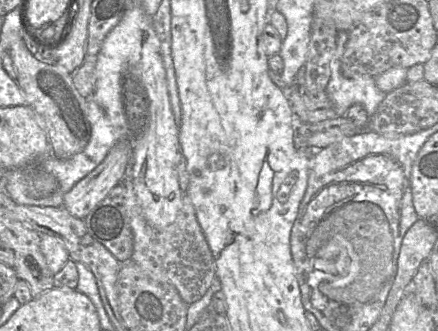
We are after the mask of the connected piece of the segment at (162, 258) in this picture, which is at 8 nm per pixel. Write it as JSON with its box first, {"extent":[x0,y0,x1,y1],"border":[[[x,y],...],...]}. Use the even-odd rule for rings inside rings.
{"extent":[124,180,216,305],"border":[[[124,180],[126,187],[127,203],[129,207],[130,227],[133,234],[133,253],[131,261],[138,264],[141,269],[153,280],[172,285],[181,299],[188,305],[199,300],[210,287],[216,277],[213,255],[206,238],[197,221],[195,209],[186,194],[183,194],[181,208],[176,219],[165,228],[156,228],[150,225],[144,218],[130,180]]]}

